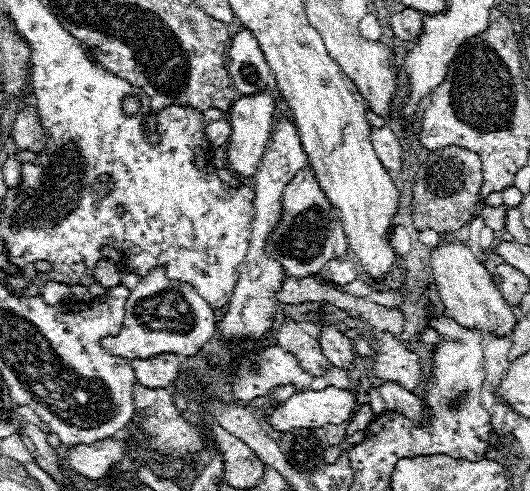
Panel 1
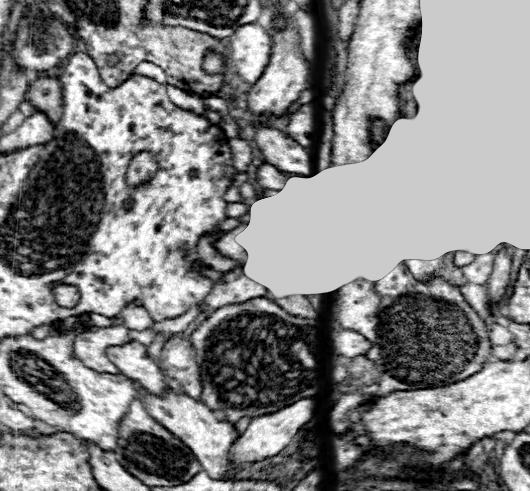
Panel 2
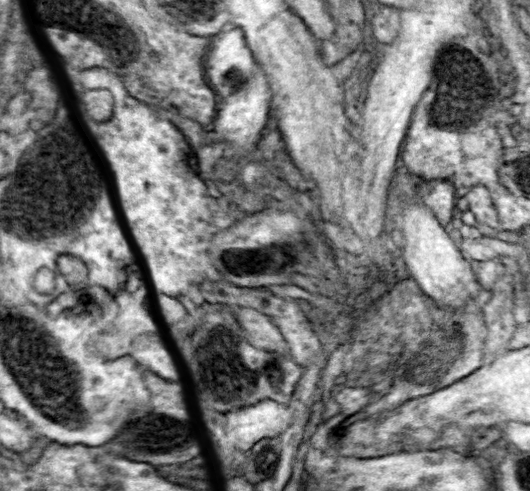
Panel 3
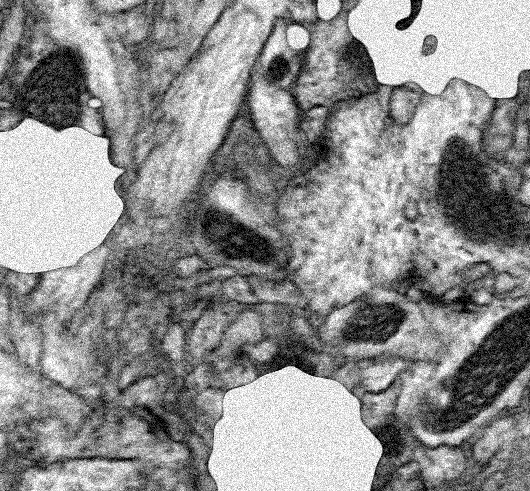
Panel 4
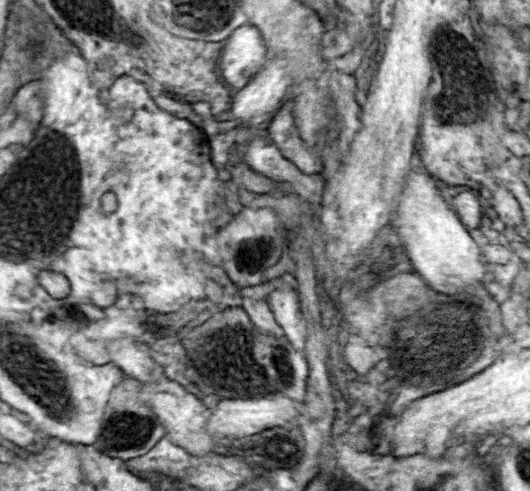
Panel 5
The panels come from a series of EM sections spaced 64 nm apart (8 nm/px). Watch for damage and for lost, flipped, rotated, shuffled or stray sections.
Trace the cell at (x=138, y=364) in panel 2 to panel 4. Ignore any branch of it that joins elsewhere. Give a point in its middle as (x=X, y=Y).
(x=377, y=374)

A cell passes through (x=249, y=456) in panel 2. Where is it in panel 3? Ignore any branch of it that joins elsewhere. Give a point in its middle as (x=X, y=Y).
(x=244, y=429)

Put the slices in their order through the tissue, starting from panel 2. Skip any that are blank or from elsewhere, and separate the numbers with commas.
2, 5, 3, 4, 1

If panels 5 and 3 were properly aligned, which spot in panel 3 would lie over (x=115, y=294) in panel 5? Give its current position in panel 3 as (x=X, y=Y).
(x=125, y=281)

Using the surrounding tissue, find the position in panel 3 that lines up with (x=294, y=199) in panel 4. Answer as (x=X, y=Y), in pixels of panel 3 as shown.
(x=219, y=211)

